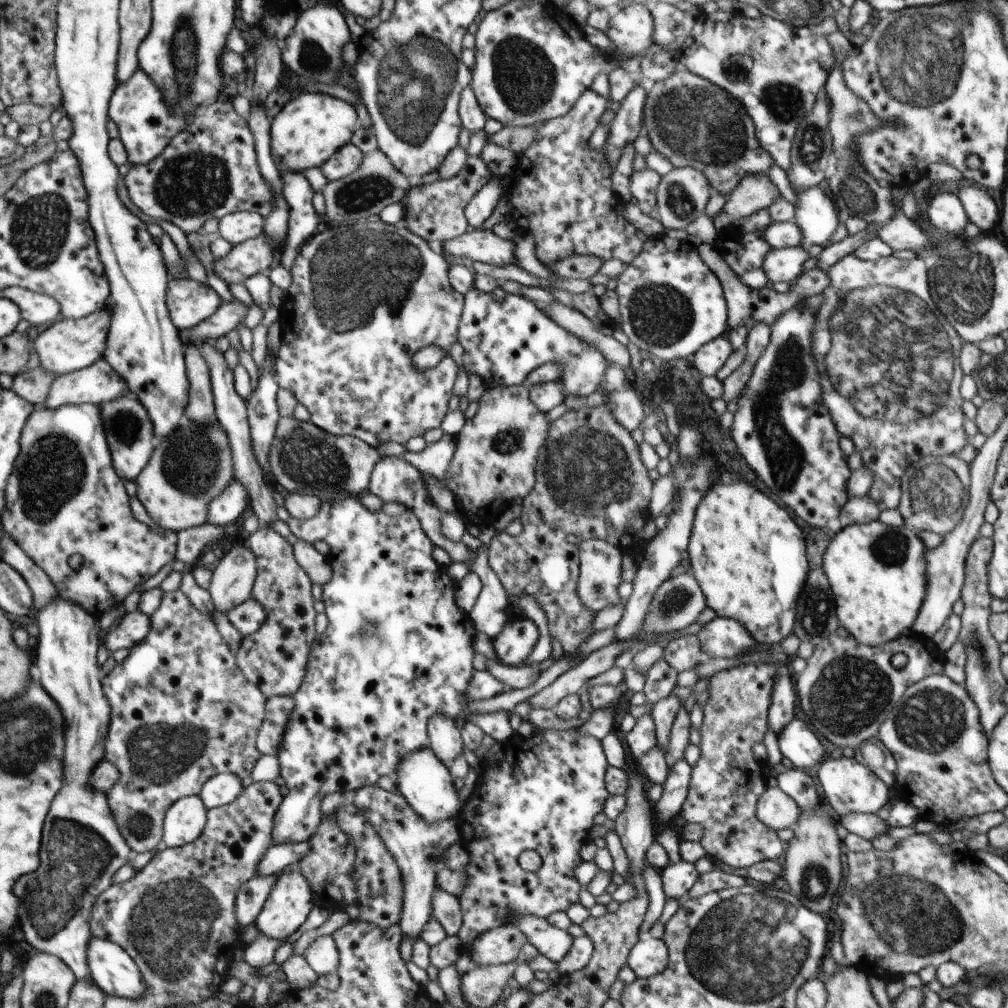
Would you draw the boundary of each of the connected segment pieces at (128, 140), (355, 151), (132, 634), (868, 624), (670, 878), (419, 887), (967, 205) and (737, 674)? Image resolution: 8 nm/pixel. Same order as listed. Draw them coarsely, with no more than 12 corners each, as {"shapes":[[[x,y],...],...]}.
{"shapes":[[[142,70],[111,96],[110,118],[133,165],[187,127]],[[345,144],[322,164],[328,181],[360,168],[364,155]],[[127,612],[114,630],[106,631],[110,652],[130,650],[151,634],[151,616]],[[908,524],[832,528],[822,570],[860,644],[911,633],[926,546]],[[680,860],[660,871],[666,898],[684,900],[699,874]],[[355,790],[404,884],[403,936],[433,915],[435,866],[461,842],[457,819],[428,824],[398,790]],[[982,187],[960,188],[969,221],[983,234],[999,222],[996,202]],[[778,663],[709,678],[679,821],[716,866],[781,861],[756,816]]]}

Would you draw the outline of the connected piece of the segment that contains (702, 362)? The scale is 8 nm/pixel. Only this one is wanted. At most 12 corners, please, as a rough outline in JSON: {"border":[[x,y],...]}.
{"border":[[719,336],[698,349],[693,366],[702,377],[722,375],[734,351]]}

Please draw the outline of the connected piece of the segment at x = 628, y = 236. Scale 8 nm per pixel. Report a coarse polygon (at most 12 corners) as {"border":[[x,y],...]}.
{"border":[[588,89],[539,123],[507,220],[543,265],[627,265],[644,241],[590,137]]}

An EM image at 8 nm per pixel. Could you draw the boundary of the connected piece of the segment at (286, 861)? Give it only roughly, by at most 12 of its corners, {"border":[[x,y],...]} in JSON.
{"border":[[310,842],[270,844],[259,876],[297,867],[312,850]]}

